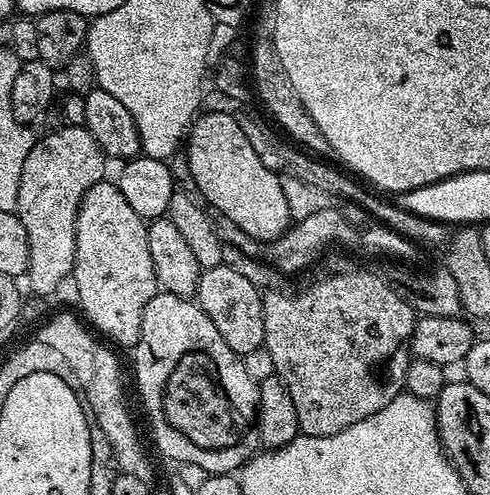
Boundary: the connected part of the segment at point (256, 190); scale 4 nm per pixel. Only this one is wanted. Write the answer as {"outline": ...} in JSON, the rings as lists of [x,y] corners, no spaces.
{"outline":[[[215,110],[199,113],[195,117],[184,138],[184,154],[186,150],[186,162],[190,165],[190,178],[194,181],[195,188],[199,190],[197,193],[207,203],[210,201],[217,213],[228,216],[233,224],[236,224],[237,229],[243,230],[259,242],[271,242],[281,237],[292,226],[288,201],[284,198],[281,177],[275,171],[270,170],[264,160],[257,156],[251,135],[248,132],[246,135],[245,128],[237,122],[238,120],[233,114]]]}

